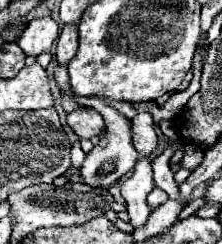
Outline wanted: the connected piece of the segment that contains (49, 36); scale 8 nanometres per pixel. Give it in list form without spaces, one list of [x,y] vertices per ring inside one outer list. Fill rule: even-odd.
[[[35,18],[27,24],[19,38],[19,46],[27,56],[39,56],[41,52],[49,50],[59,36],[59,26],[53,18]]]

